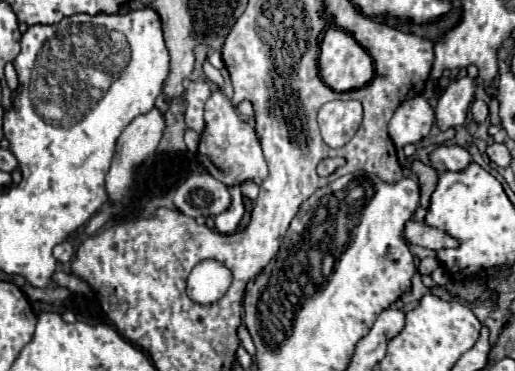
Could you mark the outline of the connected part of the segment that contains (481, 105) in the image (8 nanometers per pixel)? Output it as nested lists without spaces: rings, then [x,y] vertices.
[[[473,100],[471,112],[473,112],[473,118],[475,118],[475,122],[485,122],[485,120],[487,120],[487,116],[489,116],[487,104],[485,104],[483,100]]]

